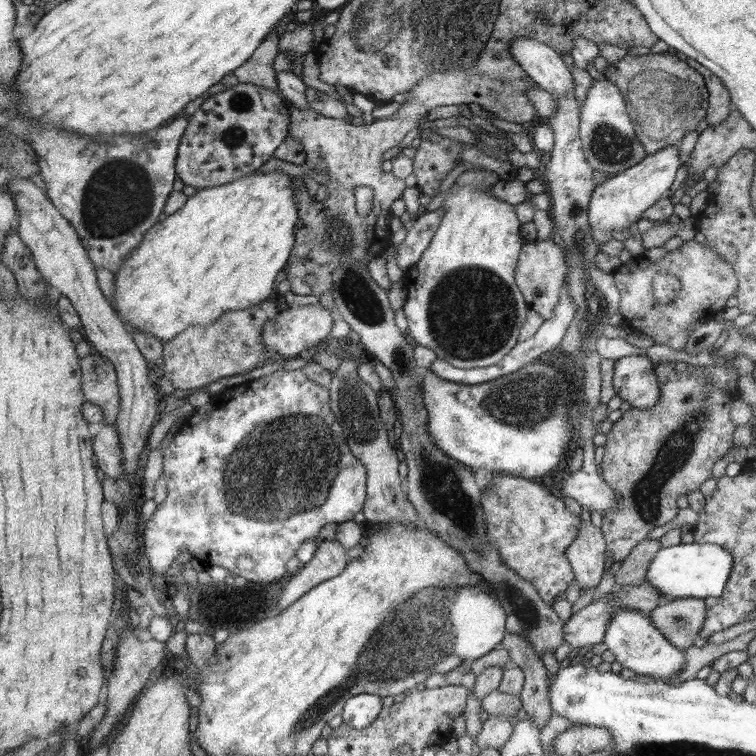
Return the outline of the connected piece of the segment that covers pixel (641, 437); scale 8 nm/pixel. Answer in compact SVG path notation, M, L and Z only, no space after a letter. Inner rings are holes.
M665 361L656 365L654 372L660 387L658 403L645 409L632 407L624 411L621 419L607 433L604 446L601 477L615 492L615 506L605 510L601 530L607 538L607 552L611 554L608 560L612 563L630 556L639 542L647 540L649 532L670 522L674 516L664 516L662 510L666 510L666 514L678 512L676 498L672 496L700 488L702 482L712 478L712 466L733 448L732 436L736 425L730 421L730 404L738 395L739 379L733 366L714 364L704 368ZM688 380L696 380L700 384L704 382L704 386L688 386Z

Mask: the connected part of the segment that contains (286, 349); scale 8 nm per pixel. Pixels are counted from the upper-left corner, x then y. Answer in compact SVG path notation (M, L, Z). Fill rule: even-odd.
M320 303L316 305L306 305L298 307L282 307L273 323L263 326L263 345L268 350L275 350L275 359L292 359L296 358L300 352L320 346L323 339L330 334L330 329L335 321L335 313L327 310Z

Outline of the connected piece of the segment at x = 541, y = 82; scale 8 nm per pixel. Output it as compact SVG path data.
M520 38L512 42L511 55L526 71L538 87L551 92L552 96L568 95L574 91L574 79L568 66L553 46Z

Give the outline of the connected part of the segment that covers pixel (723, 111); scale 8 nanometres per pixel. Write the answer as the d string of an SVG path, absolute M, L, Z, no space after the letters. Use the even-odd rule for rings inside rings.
M699 62L691 63L691 67L701 75L711 91L711 106L708 109L709 125L717 125L730 114L732 110L732 99L726 85L710 69L702 66Z

